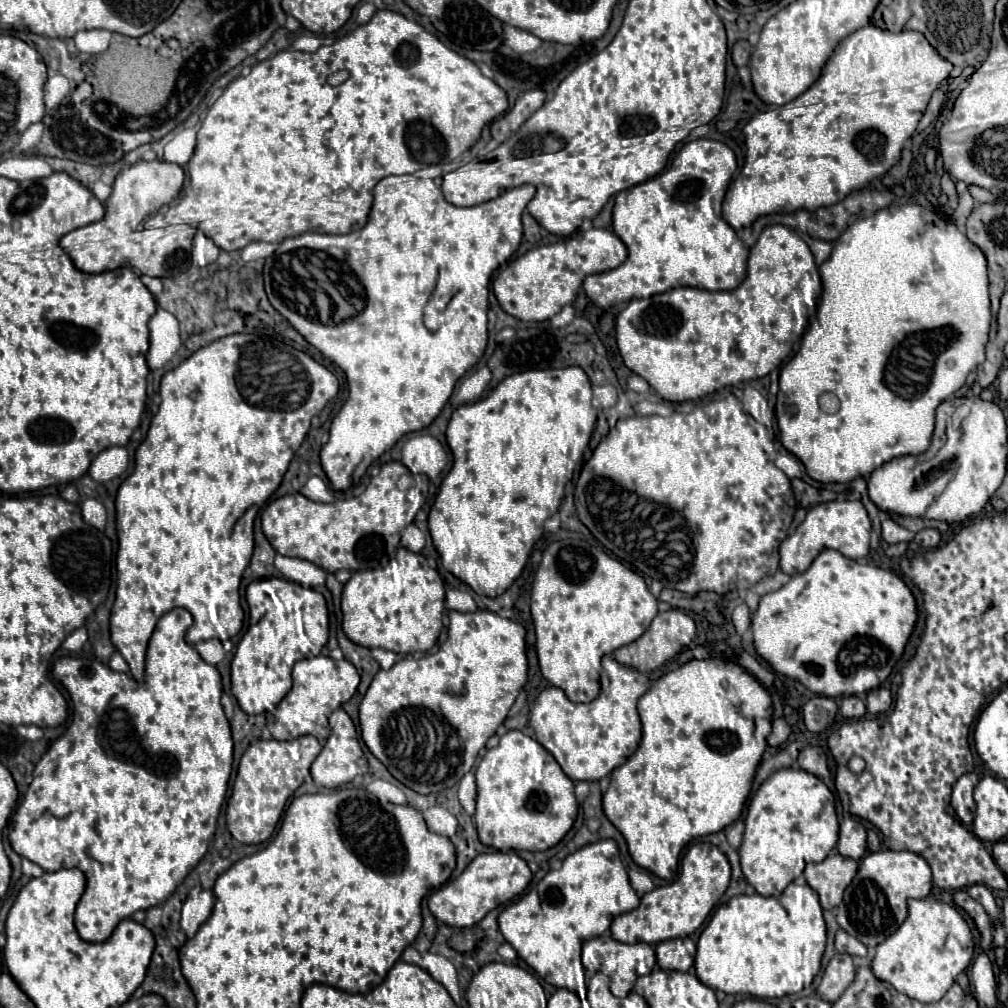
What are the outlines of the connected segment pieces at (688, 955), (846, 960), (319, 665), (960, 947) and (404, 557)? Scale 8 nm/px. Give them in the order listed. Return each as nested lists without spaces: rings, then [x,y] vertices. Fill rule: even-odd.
[[[689,937],[661,941],[655,947],[657,963],[665,971],[689,971],[695,963],[695,951],[695,943]]]
[[[837,953],[823,973],[821,985],[817,987],[817,995],[827,1003],[835,1003],[835,999],[839,999],[839,995],[853,983],[853,979],[855,979],[855,965],[851,955]]]
[[[319,655],[313,659],[297,661],[293,667],[293,687],[285,695],[285,699],[277,705],[275,721],[269,727],[271,735],[277,741],[291,741],[303,735],[313,735],[321,743],[325,743],[331,733],[329,715],[353,697],[357,685],[359,685],[359,673],[347,659],[335,661],[331,657]]]
[[[909,899],[907,903],[909,903],[909,915],[905,923],[877,947],[877,955],[871,961],[871,969],[877,979],[891,983],[897,991],[921,1003],[935,1003],[951,989],[957,975],[967,971],[967,967],[971,965],[975,957],[973,933],[967,921],[963,919],[963,915],[953,905],[947,905],[943,901],[927,901],[927,899]]]
[[[399,549],[397,555],[379,569],[355,571],[343,589],[341,599],[343,631],[363,647],[381,647],[399,655],[429,651],[441,633],[445,611],[445,583],[431,569],[423,555]]]

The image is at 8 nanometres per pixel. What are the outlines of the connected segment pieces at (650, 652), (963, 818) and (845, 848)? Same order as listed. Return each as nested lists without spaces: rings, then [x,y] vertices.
[[[669,609],[669,611],[665,611],[665,613],[659,613],[659,615],[653,619],[653,623],[651,623],[651,627],[647,629],[645,635],[641,635],[637,641],[633,641],[633,643],[629,643],[629,645],[619,647],[619,649],[613,653],[613,657],[615,657],[621,665],[627,665],[627,667],[637,669],[637,671],[641,671],[641,673],[653,673],[653,671],[659,669],[665,661],[673,659],[683,647],[687,647],[687,645],[693,641],[693,637],[695,637],[695,623],[693,623],[693,619],[691,619],[687,613],[679,611],[679,609]]]
[[[967,773],[961,775],[953,787],[953,795],[951,795],[951,807],[955,809],[956,817],[961,823],[965,823],[967,827],[971,825],[975,814],[975,801],[973,791],[975,783],[979,781],[977,773]]]
[[[845,817],[841,821],[837,849],[843,857],[851,857],[857,861],[863,859],[863,855],[867,851],[867,833],[865,833],[865,827],[857,819]]]

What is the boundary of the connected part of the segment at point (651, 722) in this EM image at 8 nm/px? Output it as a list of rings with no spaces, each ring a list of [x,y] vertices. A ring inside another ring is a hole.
[[[707,657],[707,659],[689,659],[685,665],[661,675],[651,685],[651,689],[639,699],[637,709],[642,724],[641,743],[639,743],[639,749],[627,759],[627,763],[623,763],[621,767],[617,767],[611,773],[609,789],[603,795],[603,811],[605,811],[607,819],[623,833],[623,837],[625,837],[625,841],[629,845],[629,853],[631,853],[633,861],[639,867],[655,873],[661,879],[675,881],[677,879],[677,869],[679,869],[679,857],[681,857],[683,847],[688,845],[692,839],[717,833],[717,831],[725,829],[727,825],[731,825],[733,821],[739,819],[739,815],[741,815],[741,811],[745,807],[745,801],[747,801],[747,797],[751,793],[755,771],[757,771],[757,767],[759,767],[759,763],[763,759],[763,753],[767,749],[767,737],[771,733],[771,723],[773,723],[773,701],[771,701],[769,691],[761,685],[761,681],[749,669],[739,665],[735,659],[729,659],[729,657],[713,657],[711,659],[711,657]],[[707,733],[711,733],[711,747],[695,747],[695,743],[705,743],[707,741]]]

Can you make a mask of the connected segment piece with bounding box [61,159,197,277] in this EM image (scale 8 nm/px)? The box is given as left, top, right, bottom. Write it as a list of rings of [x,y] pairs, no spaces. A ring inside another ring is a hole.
[[[137,161],[129,169],[123,169],[115,183],[113,193],[105,203],[105,217],[99,222],[79,227],[61,239],[61,247],[69,253],[75,267],[85,273],[103,273],[115,267],[133,267],[151,277],[171,277],[189,269],[191,241],[197,229],[187,224],[165,225],[163,213],[157,213],[163,205],[169,205],[181,185],[185,173],[181,165],[167,161]],[[155,217],[155,227],[138,227]]]

